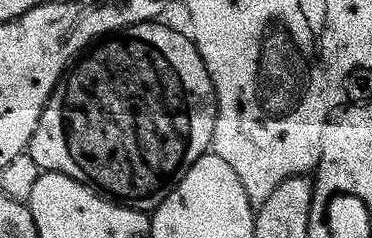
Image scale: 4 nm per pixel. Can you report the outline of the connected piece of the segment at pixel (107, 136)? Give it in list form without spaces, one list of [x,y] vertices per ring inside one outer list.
[[[159,21],[139,22],[136,26],[126,26],[89,45],[64,71],[63,78],[53,88],[48,97],[48,103],[44,105],[42,116],[32,133],[32,139],[28,141],[26,153],[39,166],[41,171],[53,170],[59,174],[70,176],[78,180],[84,186],[98,194],[103,194],[106,200],[117,202],[119,206],[128,206],[131,210],[143,210],[151,212],[160,205],[161,200],[186,176],[186,172],[202,157],[212,145],[212,133],[216,123],[216,92],[212,88],[212,81],[206,72],[206,64],[198,52],[195,42],[187,33],[179,34],[168,26],[159,26]]]

